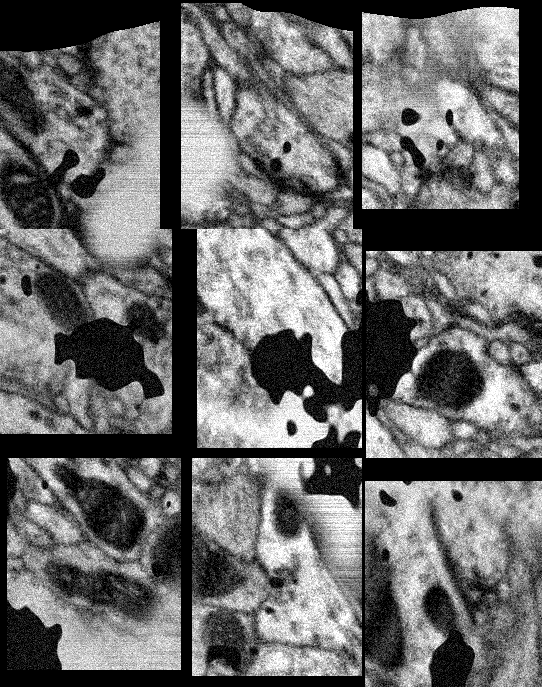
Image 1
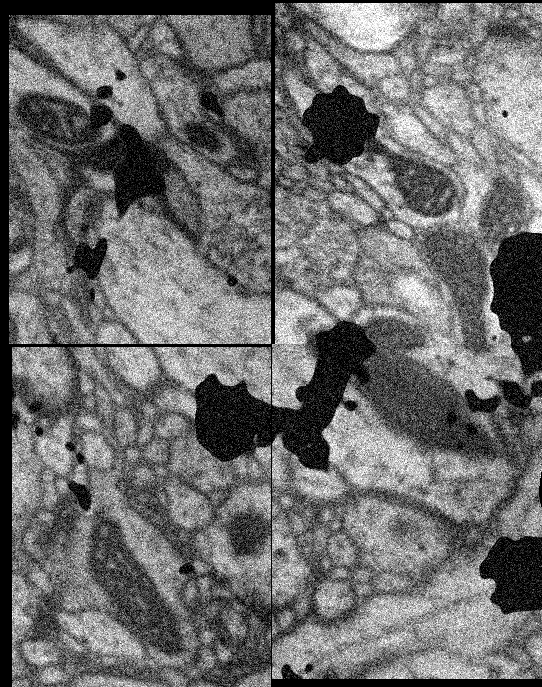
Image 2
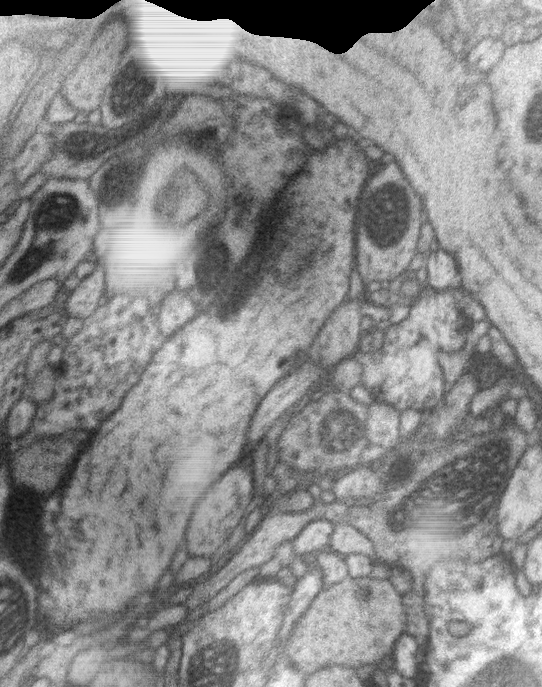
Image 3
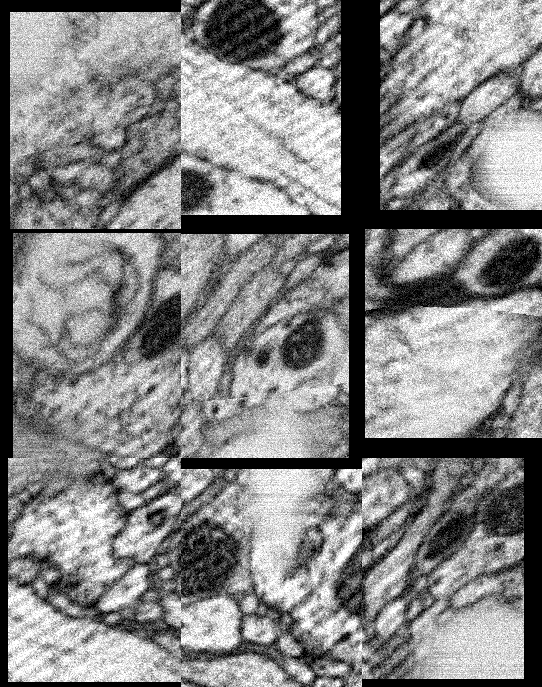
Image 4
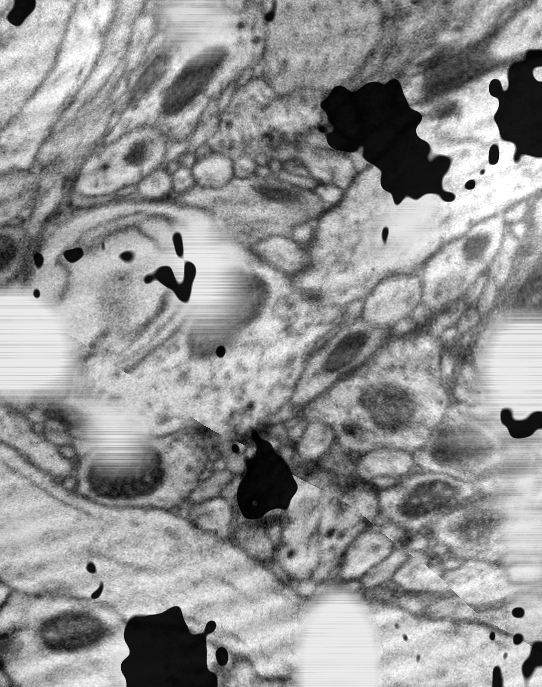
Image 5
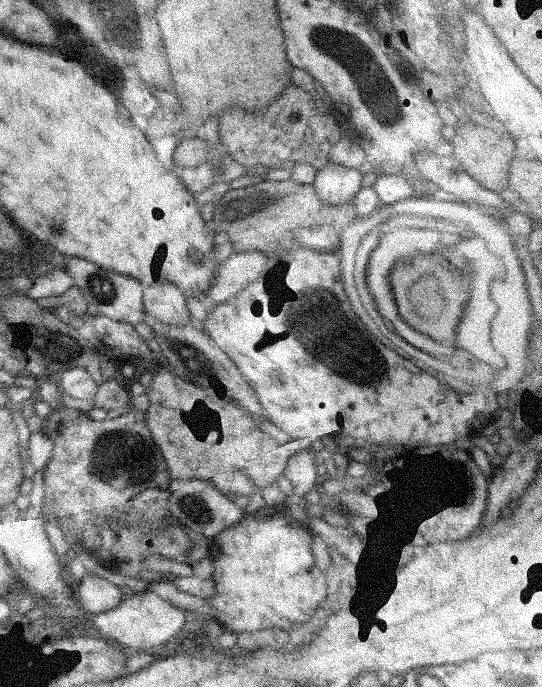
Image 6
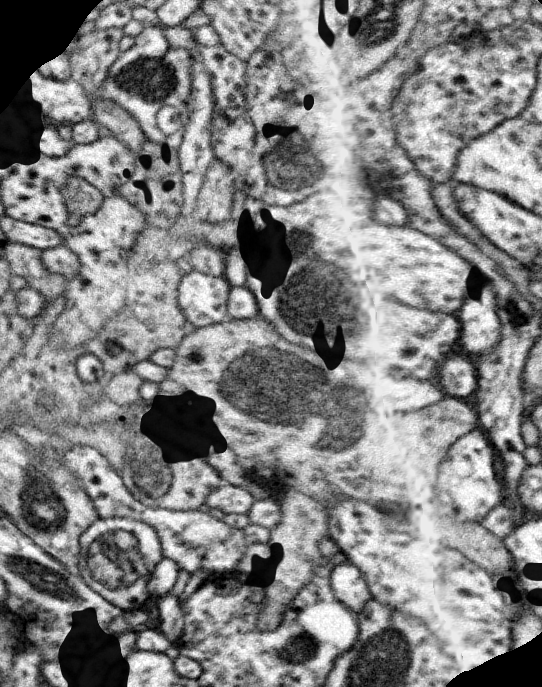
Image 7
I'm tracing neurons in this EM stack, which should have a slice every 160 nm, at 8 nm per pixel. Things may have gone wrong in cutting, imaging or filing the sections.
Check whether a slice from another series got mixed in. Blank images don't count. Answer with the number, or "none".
7

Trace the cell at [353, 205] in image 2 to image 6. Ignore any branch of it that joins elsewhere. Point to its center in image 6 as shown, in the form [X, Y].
[335, 184]

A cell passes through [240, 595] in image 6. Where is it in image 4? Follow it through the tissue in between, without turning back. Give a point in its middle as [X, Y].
[77, 524]

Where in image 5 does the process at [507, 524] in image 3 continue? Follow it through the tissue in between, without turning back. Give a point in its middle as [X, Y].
[479, 584]

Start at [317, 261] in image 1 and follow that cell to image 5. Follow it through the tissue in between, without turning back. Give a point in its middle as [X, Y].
[444, 275]

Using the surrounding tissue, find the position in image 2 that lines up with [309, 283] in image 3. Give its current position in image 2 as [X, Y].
[353, 432]

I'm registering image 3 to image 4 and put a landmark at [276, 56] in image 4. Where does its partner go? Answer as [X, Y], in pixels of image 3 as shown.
[412, 238]

